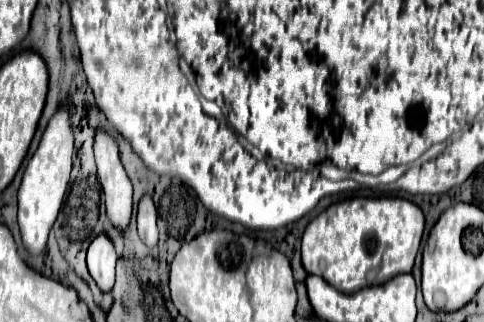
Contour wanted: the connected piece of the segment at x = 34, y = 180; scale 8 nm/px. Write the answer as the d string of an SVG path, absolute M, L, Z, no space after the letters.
M62 107L48 123L44 137L32 155L32 159L26 165L22 185L18 189L18 225L22 235L22 245L30 255L40 255L46 249L48 233L62 209L68 181L70 181L70 169L72 169L72 153L74 153L74 135L72 125L68 117L68 109Z

